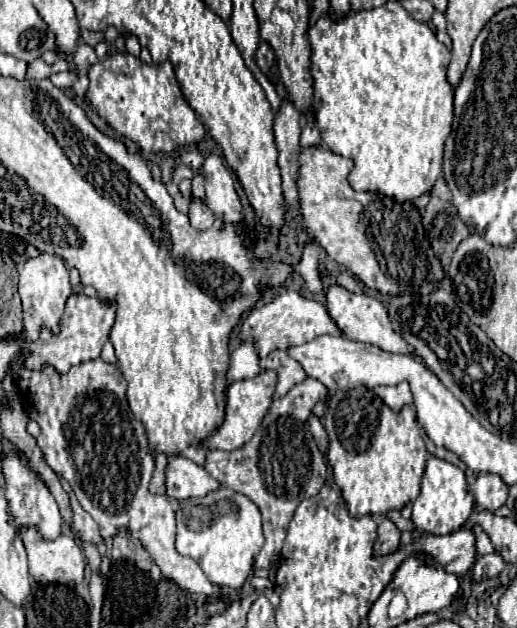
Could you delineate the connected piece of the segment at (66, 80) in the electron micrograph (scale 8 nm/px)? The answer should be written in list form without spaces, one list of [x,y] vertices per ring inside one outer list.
[[[70,71],[55,73],[50,76],[51,82],[60,89],[71,87],[75,80],[75,75]]]

